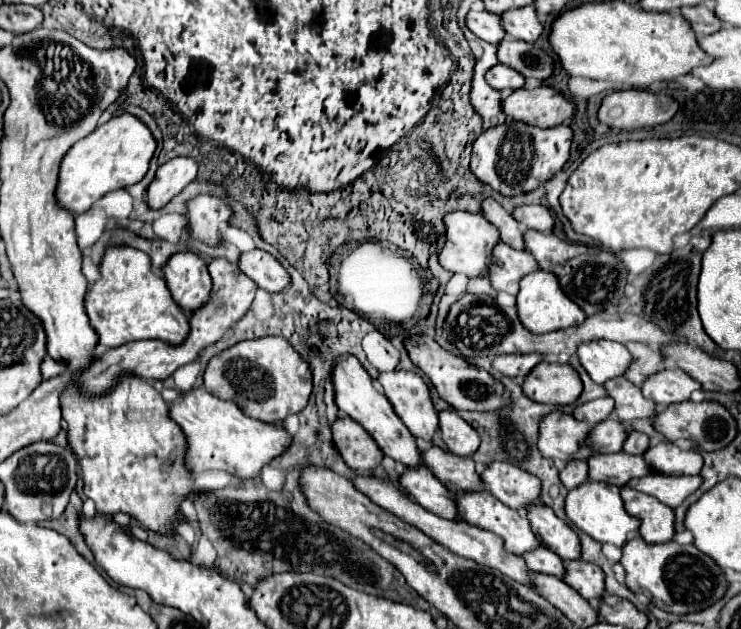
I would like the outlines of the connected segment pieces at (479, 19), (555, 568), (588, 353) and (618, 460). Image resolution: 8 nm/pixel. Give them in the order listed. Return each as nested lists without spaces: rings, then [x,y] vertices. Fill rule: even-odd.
[[[470,10],[468,18],[466,18],[466,24],[480,40],[490,42],[490,44],[500,44],[506,36],[506,30],[502,26],[502,16],[492,14],[492,12]]]
[[[540,546],[540,550],[534,550],[534,554],[524,554],[526,564],[530,566],[532,572],[542,572],[542,574],[552,574],[558,578],[564,578],[564,562],[560,560],[558,554],[548,550],[546,546]]]
[[[610,340],[586,342],[578,348],[578,356],[584,370],[596,384],[606,384],[612,378],[624,376],[634,362],[634,356],[626,346]]]
[[[618,452],[618,454],[598,454],[588,460],[590,480],[616,484],[622,488],[630,478],[642,478],[652,472],[642,456]]]

